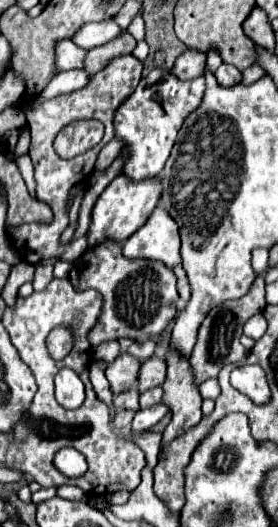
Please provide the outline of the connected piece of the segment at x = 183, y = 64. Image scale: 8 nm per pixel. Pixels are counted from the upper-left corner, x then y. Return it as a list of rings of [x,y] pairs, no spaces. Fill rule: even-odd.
[[[187,49],[179,55],[175,67],[171,69],[173,75],[177,75],[179,79],[195,79],[199,75],[203,75],[205,71],[205,61],[207,61],[207,55],[201,53],[201,51],[193,51],[193,49]]]

